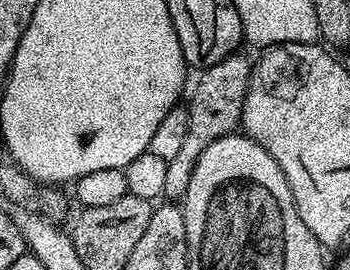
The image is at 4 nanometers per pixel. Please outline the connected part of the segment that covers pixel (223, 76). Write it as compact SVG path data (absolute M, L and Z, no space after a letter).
M240 54L227 56L221 62L202 69L198 73L199 81L191 92L191 101L185 104L189 114L189 134L177 158L167 161L165 174L165 190L163 196L167 198L182 198L187 195L189 178L193 174L193 166L197 158L205 150L209 142L222 136L232 135L242 125L245 94L251 85L252 61L246 60Z

